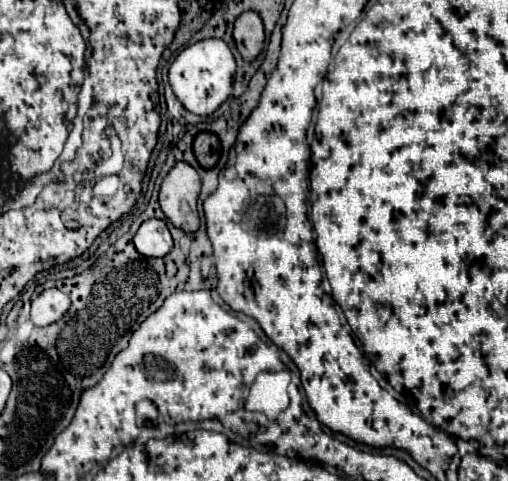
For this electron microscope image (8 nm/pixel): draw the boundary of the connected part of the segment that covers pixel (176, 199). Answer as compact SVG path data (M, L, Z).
M185 161L175 163L161 183L159 205L165 217L185 233L195 233L199 229L197 197L201 191L199 173Z

